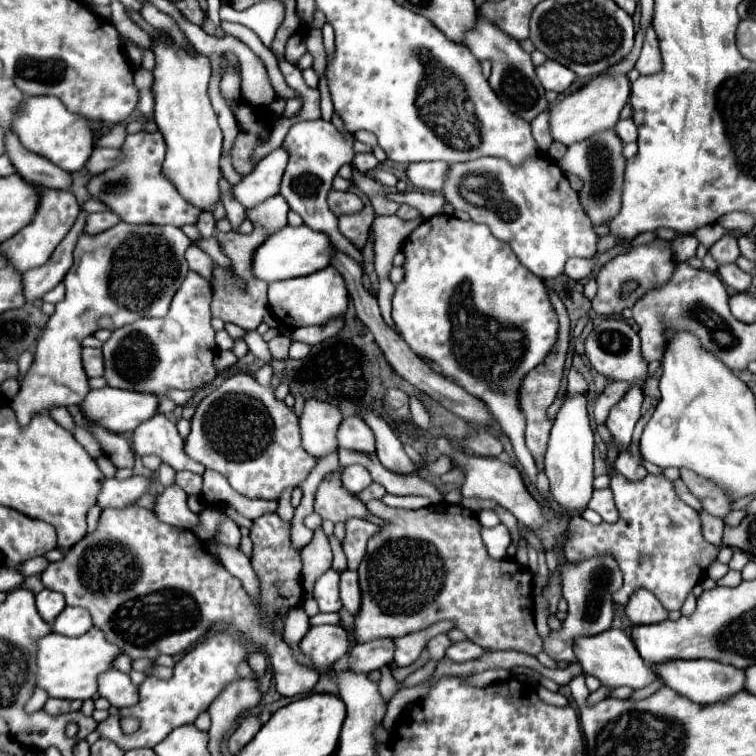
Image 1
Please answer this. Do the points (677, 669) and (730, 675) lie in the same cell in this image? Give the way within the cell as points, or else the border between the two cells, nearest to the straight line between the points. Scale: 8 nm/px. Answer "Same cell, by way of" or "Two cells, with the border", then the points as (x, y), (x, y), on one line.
Same cell, by way of (704, 666)

